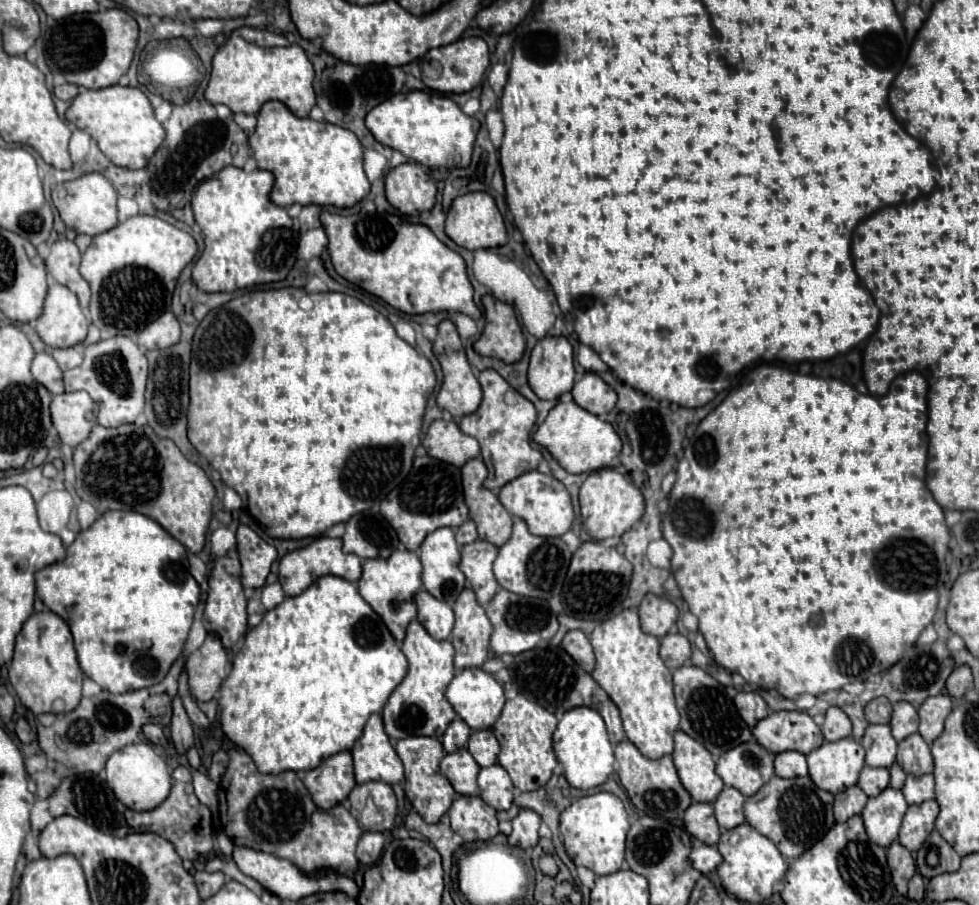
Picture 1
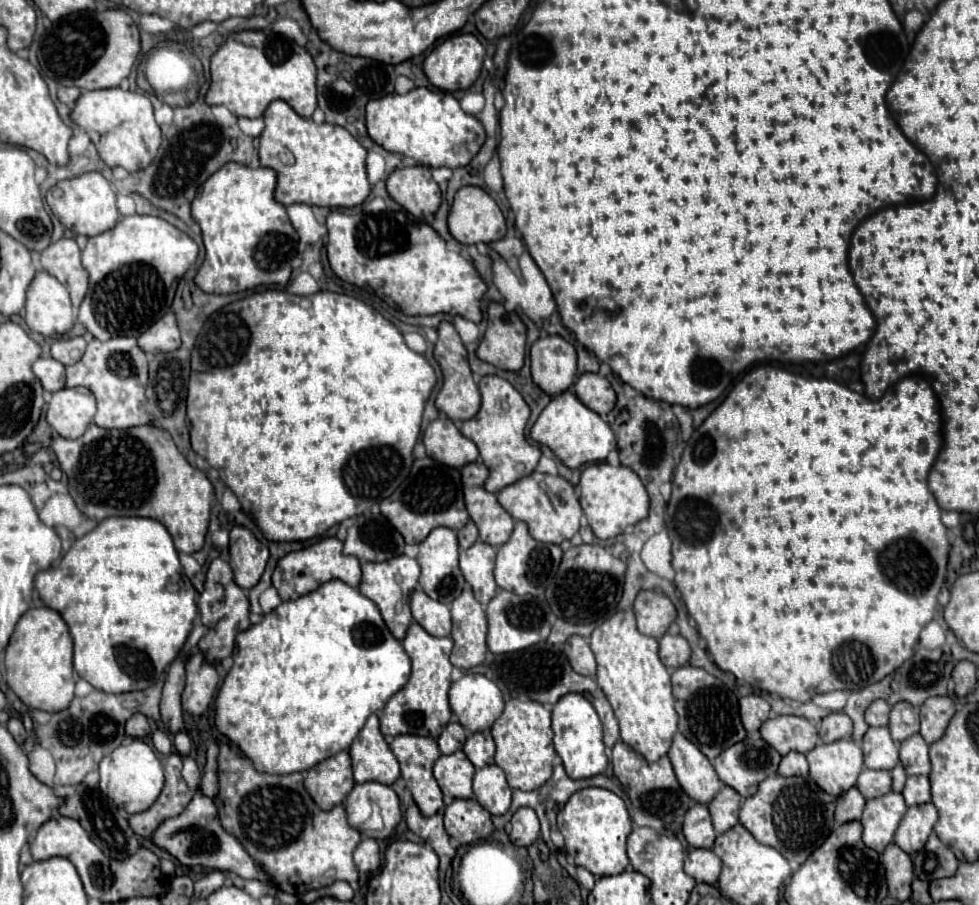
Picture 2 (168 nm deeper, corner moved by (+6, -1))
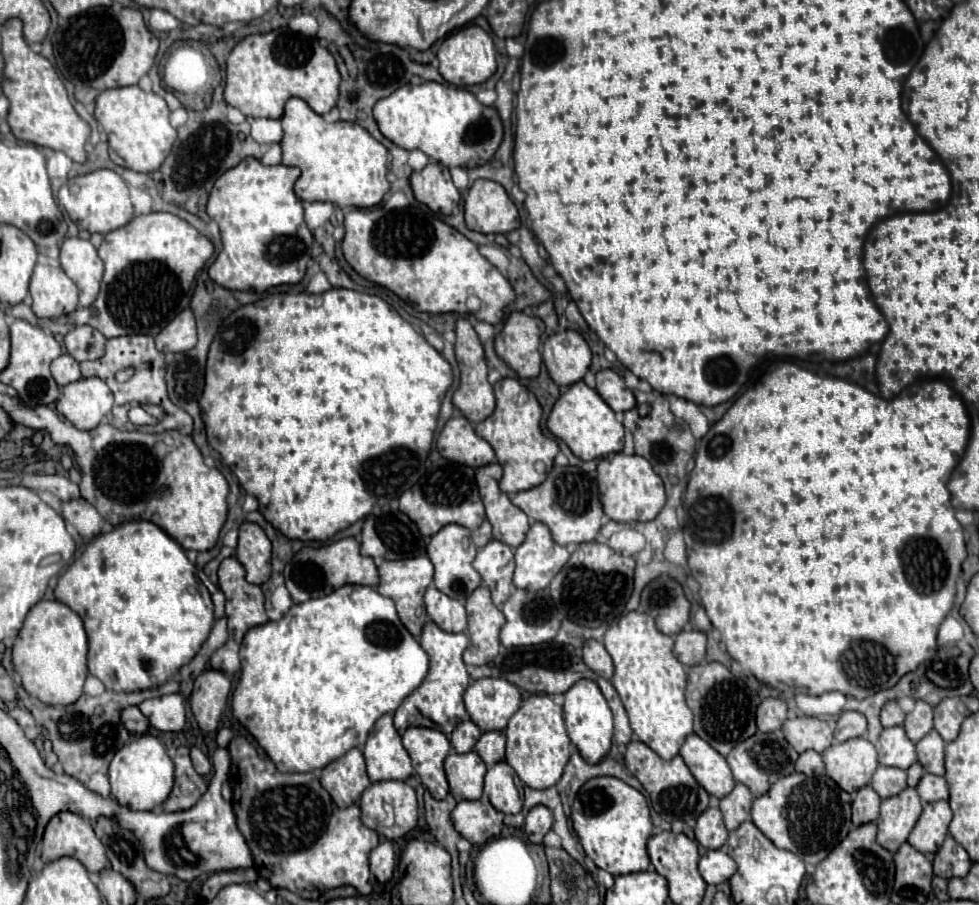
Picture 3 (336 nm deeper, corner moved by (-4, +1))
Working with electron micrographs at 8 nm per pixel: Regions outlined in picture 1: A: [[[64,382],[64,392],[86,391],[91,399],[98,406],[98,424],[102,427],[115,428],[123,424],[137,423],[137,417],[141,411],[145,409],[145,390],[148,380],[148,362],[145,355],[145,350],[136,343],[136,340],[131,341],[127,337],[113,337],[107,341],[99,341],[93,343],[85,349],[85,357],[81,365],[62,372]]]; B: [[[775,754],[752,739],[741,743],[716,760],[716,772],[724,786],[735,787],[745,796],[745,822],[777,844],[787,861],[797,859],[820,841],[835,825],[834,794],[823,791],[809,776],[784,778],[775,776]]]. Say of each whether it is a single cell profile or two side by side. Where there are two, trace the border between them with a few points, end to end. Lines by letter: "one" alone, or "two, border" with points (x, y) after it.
A: one
B: two, border (774, 776), (753, 794), (745, 798)

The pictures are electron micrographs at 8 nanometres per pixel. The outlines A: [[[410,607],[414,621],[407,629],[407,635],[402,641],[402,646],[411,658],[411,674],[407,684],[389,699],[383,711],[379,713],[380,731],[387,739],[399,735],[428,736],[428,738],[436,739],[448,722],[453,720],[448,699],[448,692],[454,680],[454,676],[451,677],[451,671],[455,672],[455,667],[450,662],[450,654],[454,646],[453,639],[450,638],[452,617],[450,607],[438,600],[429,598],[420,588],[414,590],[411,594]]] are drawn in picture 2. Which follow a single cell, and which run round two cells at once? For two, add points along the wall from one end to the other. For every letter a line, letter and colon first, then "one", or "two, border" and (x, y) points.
A: two, border (413, 621), (416, 621), (432, 635), (449, 636)

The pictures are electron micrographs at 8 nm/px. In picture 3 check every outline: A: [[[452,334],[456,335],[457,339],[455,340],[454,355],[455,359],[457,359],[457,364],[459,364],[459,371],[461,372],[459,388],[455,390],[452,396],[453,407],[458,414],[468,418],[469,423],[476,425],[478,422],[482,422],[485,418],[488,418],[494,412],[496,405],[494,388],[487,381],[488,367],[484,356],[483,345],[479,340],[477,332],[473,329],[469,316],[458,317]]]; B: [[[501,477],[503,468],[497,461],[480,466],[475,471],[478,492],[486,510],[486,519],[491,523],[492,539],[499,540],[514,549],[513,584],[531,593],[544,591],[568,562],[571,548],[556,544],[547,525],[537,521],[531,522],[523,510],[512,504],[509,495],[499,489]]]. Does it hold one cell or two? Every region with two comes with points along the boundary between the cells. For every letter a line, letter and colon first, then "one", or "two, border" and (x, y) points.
A: one
B: two, border (531, 522), (522, 542), (513, 548)

